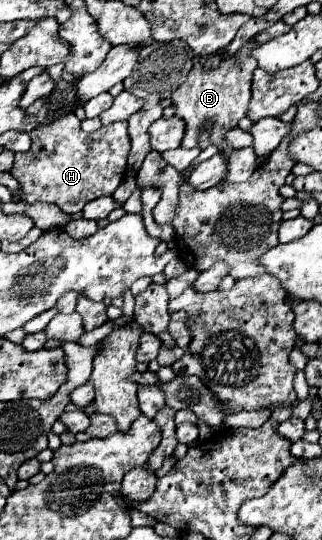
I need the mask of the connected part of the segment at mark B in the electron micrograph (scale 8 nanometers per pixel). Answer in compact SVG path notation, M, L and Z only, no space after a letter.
M254 39L246 41L244 47L228 57L226 51L220 53L220 63L216 69L206 69L204 59L196 59L194 67L190 69L186 81L172 93L172 103L176 105L176 115L186 121L186 135L182 147L202 147L208 145L222 145L226 141L228 129L236 127L242 117L246 117L246 109L250 103L250 83L252 73L258 67L256 59L250 55L252 47L258 47Z

